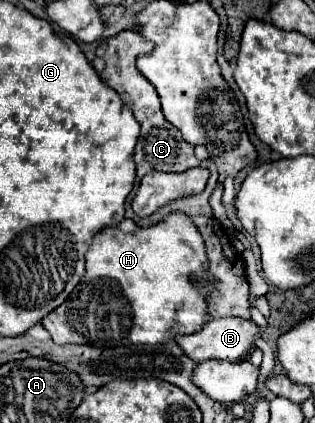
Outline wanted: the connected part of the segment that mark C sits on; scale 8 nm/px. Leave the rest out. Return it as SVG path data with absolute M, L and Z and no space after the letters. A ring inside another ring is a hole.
M123 30L117 36L103 40L97 48L97 56L103 58L107 64L107 68L101 74L101 80L119 94L123 104L133 112L133 116L141 124L139 144L135 146L137 176L145 176L147 172L153 172L153 170L187 170L203 164L201 160L195 158L193 146L181 138L181 132L165 120L157 90L149 80L145 80L143 74L139 74L139 68L135 66L135 60L141 54L149 54L153 48L155 44L145 40L137 30Z

